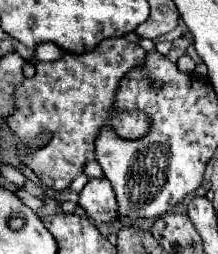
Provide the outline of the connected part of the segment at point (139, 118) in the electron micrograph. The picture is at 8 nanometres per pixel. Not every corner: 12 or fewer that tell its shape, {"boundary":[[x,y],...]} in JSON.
{"boundary":[[118,112],[110,120],[124,138],[148,130],[142,112]]}

